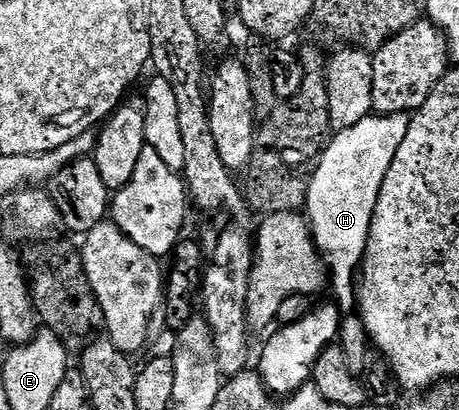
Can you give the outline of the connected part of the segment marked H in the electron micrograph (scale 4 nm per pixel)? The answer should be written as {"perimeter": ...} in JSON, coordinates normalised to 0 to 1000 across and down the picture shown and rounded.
{"perimeter":[[[885,276],[806,280],[758,317],[732,322],[671,444],[664,529],[688,605],[712,624],[717,695],[730,702],[728,732],[741,756],[756,759],[765,741],[776,741],[778,659],[800,615],[808,537],[817,529],[839,427],[852,412],[865,359],[882,341],[893,298],[895,285]]]}

